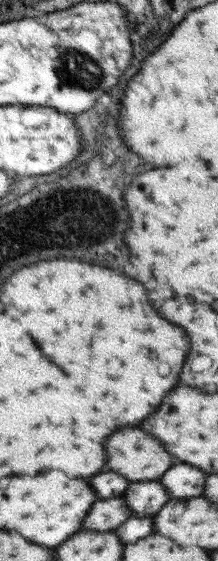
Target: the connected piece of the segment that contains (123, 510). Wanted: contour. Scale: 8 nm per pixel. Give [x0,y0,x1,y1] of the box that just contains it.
[82,497,132,531]

